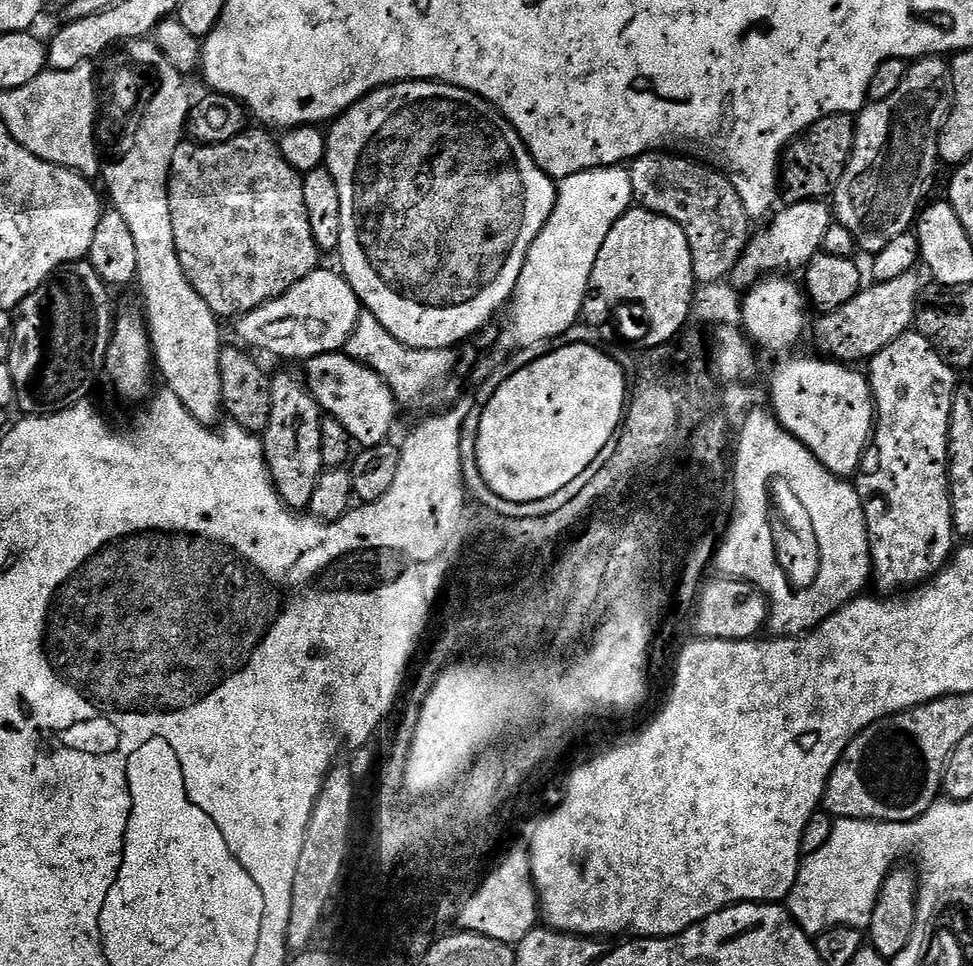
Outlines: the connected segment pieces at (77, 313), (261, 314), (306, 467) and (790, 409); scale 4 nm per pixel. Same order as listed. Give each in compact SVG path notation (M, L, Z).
M87 262L65 264L50 277L41 288L34 290L20 303L14 312L12 352L7 366L12 375L14 400L20 404L24 416L49 416L83 404L89 399L92 387L105 371L108 347L112 345L112 330L116 327L117 313L112 312L112 296L109 285Z
M319 268L286 294L239 317L235 324L245 347L307 362L327 352L341 351L360 320L361 311L360 300L348 280L339 271Z
M288 372L275 373L272 376L272 405L270 406L270 422L262 434L264 461L268 463L268 473L272 476L272 484L276 493L284 500L285 506L293 510L304 510L309 507L318 486L319 478L325 471L322 462L322 409L319 402L308 391L305 381Z
M788 356L776 364L772 372L771 411L784 427L785 433L802 442L826 470L841 478L852 478L861 471L862 461L870 447L874 431L874 401L872 385L863 371L835 360L819 358L807 360L804 356Z

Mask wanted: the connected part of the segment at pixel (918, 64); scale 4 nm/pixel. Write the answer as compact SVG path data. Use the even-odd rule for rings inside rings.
M921 58L909 67L906 78L890 98L877 104L869 103L856 120L856 141L842 182L834 193L834 216L850 234L854 234L861 253L882 251L898 234L909 231L917 223L925 203L928 183L940 160L940 131L952 113L952 70L944 58Z

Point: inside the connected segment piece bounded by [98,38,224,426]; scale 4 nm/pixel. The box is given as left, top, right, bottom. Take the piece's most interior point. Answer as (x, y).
(145, 101)

